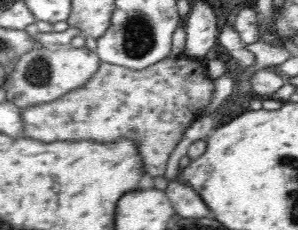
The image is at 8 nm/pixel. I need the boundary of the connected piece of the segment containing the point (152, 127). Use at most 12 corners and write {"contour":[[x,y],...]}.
{"contour":[[202,61],[100,63],[81,89],[22,110],[51,143],[130,139],[142,174],[214,92]]}

